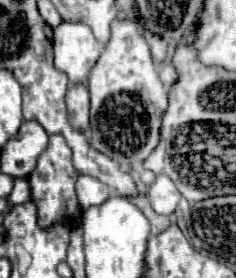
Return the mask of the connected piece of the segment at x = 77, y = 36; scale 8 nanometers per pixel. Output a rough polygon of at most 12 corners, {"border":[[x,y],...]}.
{"border":[[86,24],[54,28],[54,66],[86,82],[100,54]]}

